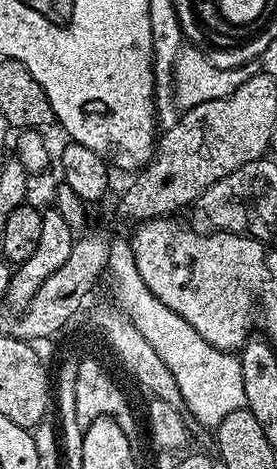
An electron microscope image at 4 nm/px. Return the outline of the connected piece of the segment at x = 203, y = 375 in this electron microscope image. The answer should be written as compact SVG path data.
M129 240L110 241L109 276L114 276L118 284L118 297L121 308L130 321L152 343L156 355L164 361L168 371L176 379L176 387L180 387L182 405L191 418L195 417L202 425L216 427L226 415L232 411L246 408L241 363L233 352L212 347L212 343L205 341L176 311L164 307L136 271L136 259L130 249Z

